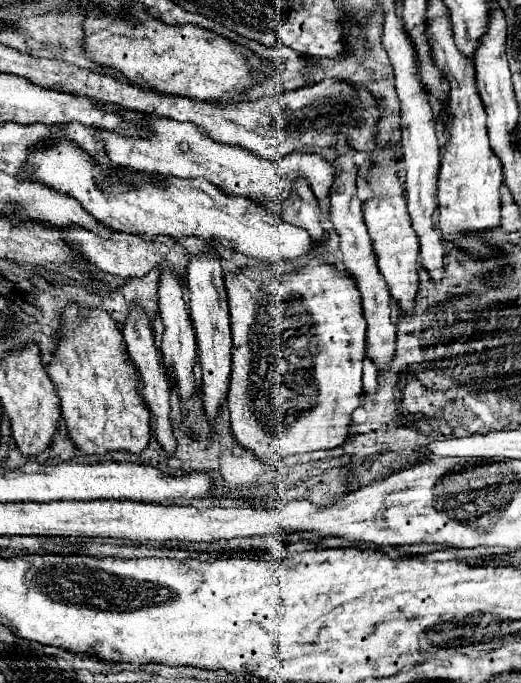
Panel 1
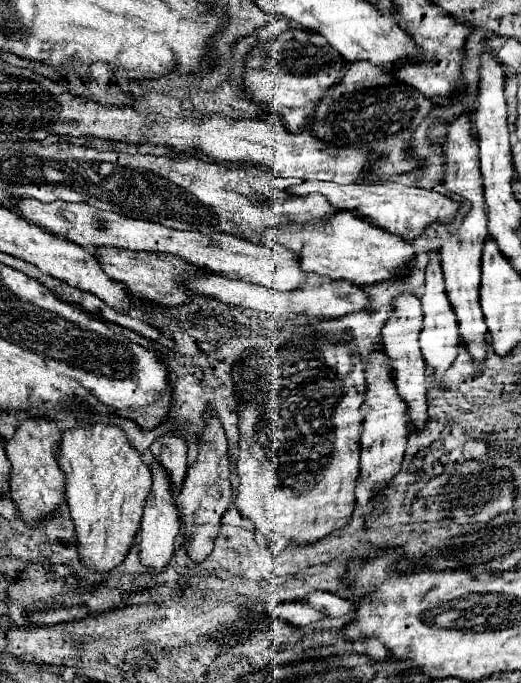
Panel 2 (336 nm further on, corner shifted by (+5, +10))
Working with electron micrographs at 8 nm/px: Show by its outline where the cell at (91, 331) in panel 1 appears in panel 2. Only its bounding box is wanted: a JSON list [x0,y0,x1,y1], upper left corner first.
[57,424,151,572]

